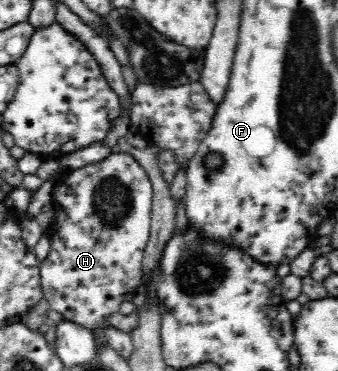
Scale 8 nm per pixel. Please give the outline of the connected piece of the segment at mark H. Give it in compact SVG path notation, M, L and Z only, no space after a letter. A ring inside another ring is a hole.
M112 153L100 162L61 174L51 199L58 211L60 231L52 231L49 254L39 265L42 294L50 310L92 330L100 327L106 315L117 313L122 303L132 301L135 291L144 285L141 263L151 230L152 200L152 182L129 153Z

